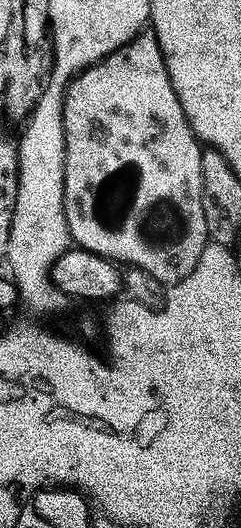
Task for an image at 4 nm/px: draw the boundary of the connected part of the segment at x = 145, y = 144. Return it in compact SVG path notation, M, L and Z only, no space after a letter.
M151 31L141 32L129 44L102 57L96 64L91 64L80 75L75 76L64 91L64 213L68 235L79 247L117 265L141 268L165 286L177 284L179 280L186 278L186 274L190 274L194 266L198 266L202 250L210 243L206 214L202 210L202 145L192 132L190 122L182 110L182 102L178 102L178 94L174 94L162 50Z

